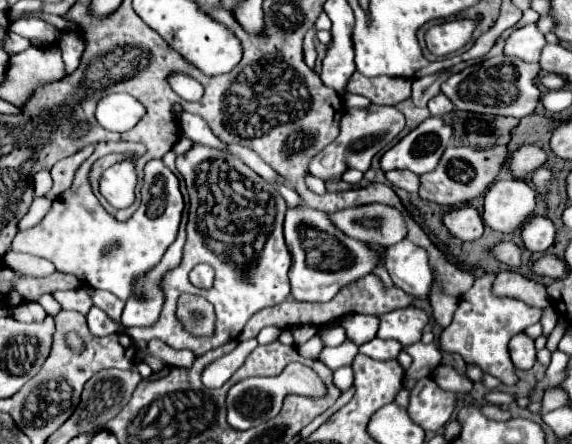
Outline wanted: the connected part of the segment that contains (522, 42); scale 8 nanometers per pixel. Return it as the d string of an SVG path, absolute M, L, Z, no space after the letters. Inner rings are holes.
M531 23L511 33L511 37L505 43L505 55L515 55L529 63L537 63L545 45L545 35L537 29L537 23Z

